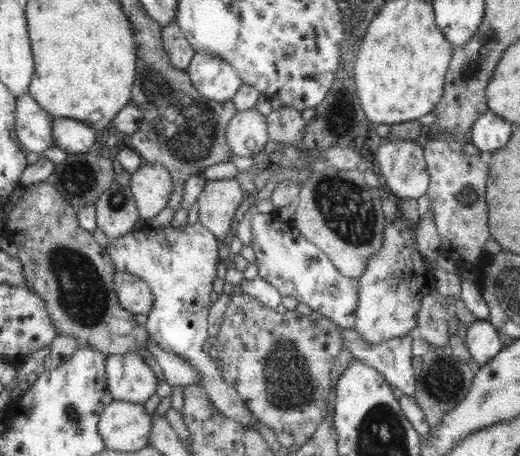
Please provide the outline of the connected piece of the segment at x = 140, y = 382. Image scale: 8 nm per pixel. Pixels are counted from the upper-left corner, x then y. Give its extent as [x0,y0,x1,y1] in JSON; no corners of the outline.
[105,352,156,404]

